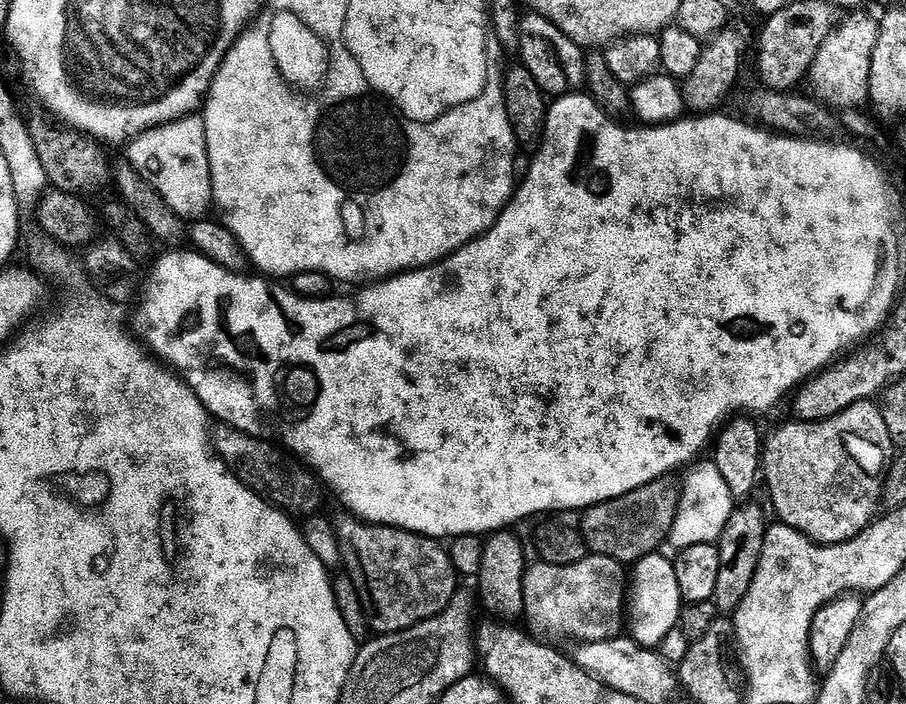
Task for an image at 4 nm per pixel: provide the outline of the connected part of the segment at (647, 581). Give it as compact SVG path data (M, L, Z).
M650 554L635 564L628 592L626 624L629 635L639 645L651 649L661 647L669 632L679 627L682 606L684 607L679 567L674 560L671 561L663 554Z

